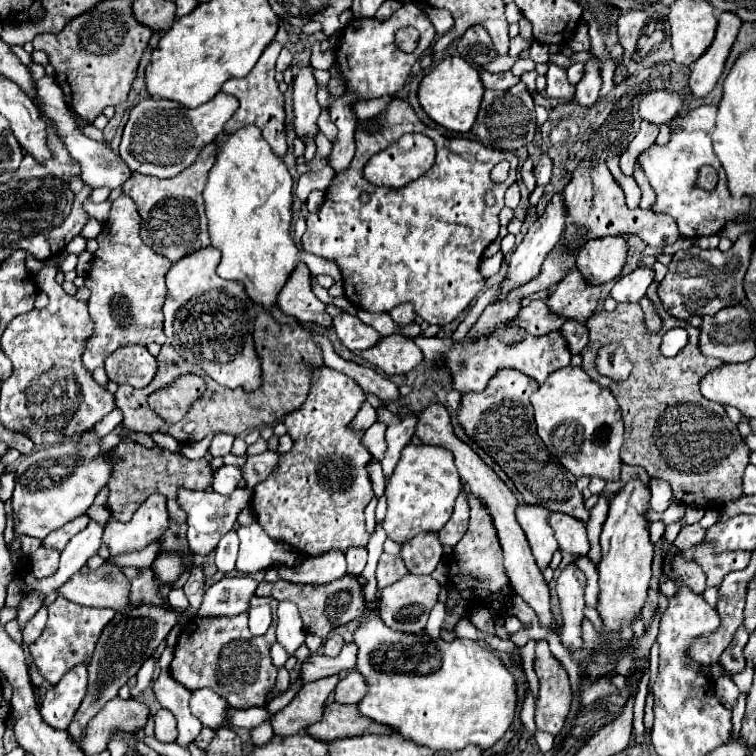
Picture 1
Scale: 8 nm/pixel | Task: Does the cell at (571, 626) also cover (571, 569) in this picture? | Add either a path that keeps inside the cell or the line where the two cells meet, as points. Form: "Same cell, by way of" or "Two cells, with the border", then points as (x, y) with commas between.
Same cell, by way of (569, 598)

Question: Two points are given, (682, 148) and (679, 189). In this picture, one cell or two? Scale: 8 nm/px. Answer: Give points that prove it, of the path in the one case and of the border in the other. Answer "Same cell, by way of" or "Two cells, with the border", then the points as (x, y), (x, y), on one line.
Same cell, by way of (680, 169)

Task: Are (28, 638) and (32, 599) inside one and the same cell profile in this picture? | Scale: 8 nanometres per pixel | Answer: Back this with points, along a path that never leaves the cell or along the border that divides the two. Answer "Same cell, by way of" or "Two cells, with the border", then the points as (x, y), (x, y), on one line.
Two cells, with the border (23, 631), (28, 621), (31, 620), (37, 614), (39, 609), (41, 609), (41, 607), (44, 606)

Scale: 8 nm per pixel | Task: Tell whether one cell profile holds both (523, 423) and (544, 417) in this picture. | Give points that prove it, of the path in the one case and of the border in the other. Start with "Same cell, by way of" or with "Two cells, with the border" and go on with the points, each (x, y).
Two cells, with the border (540, 386), (530, 396), (530, 402), (534, 409), (537, 435), (539, 435), (547, 449), (565, 468)

